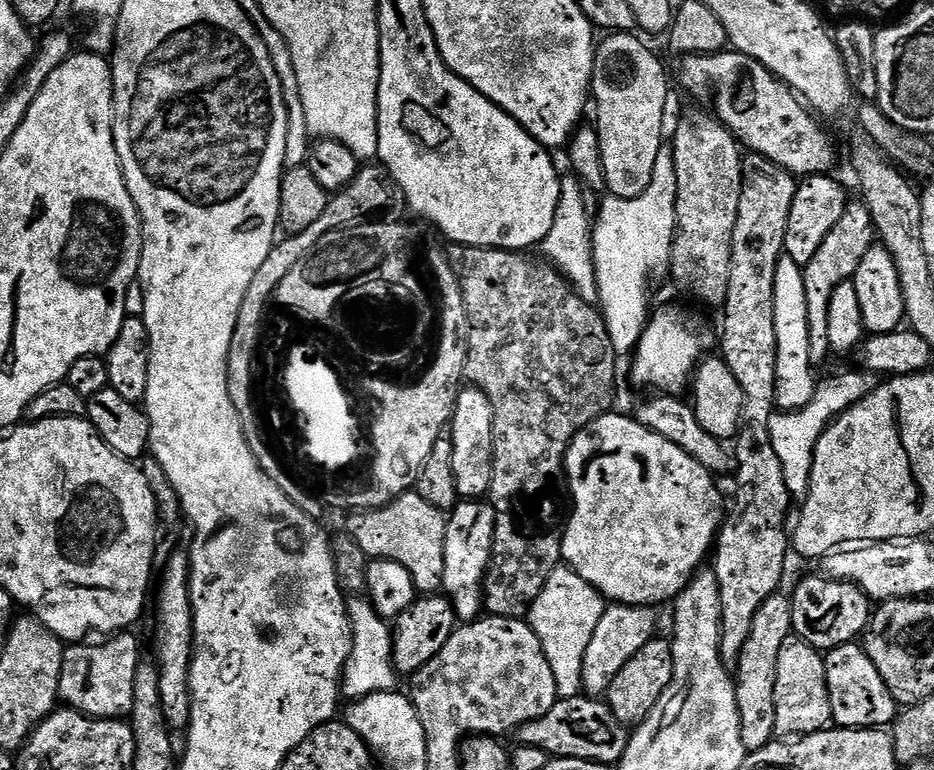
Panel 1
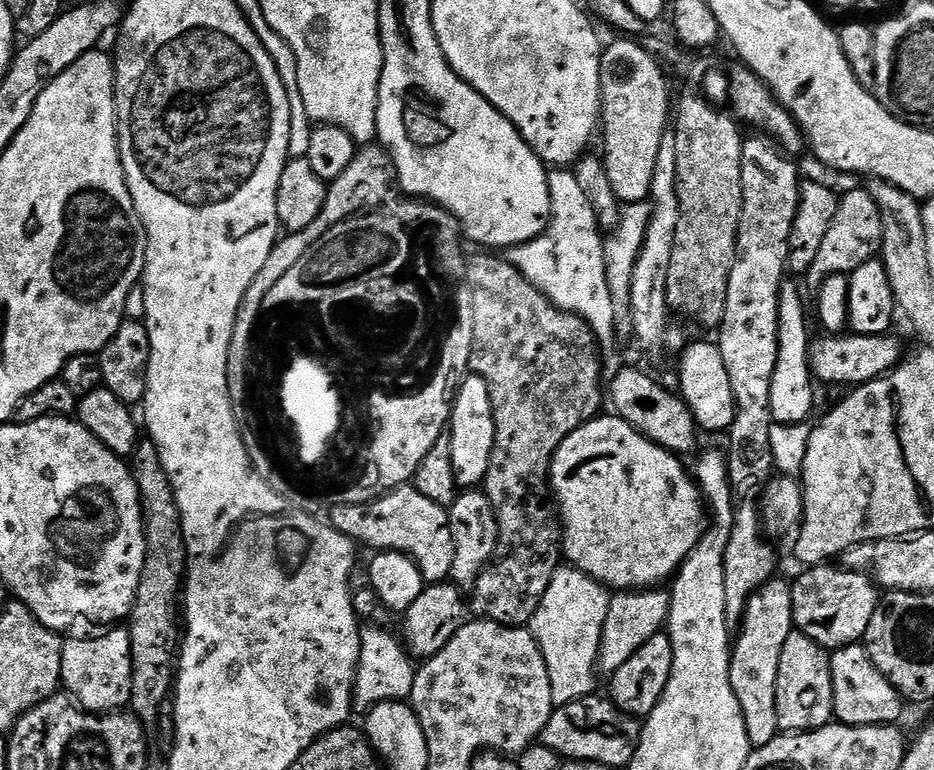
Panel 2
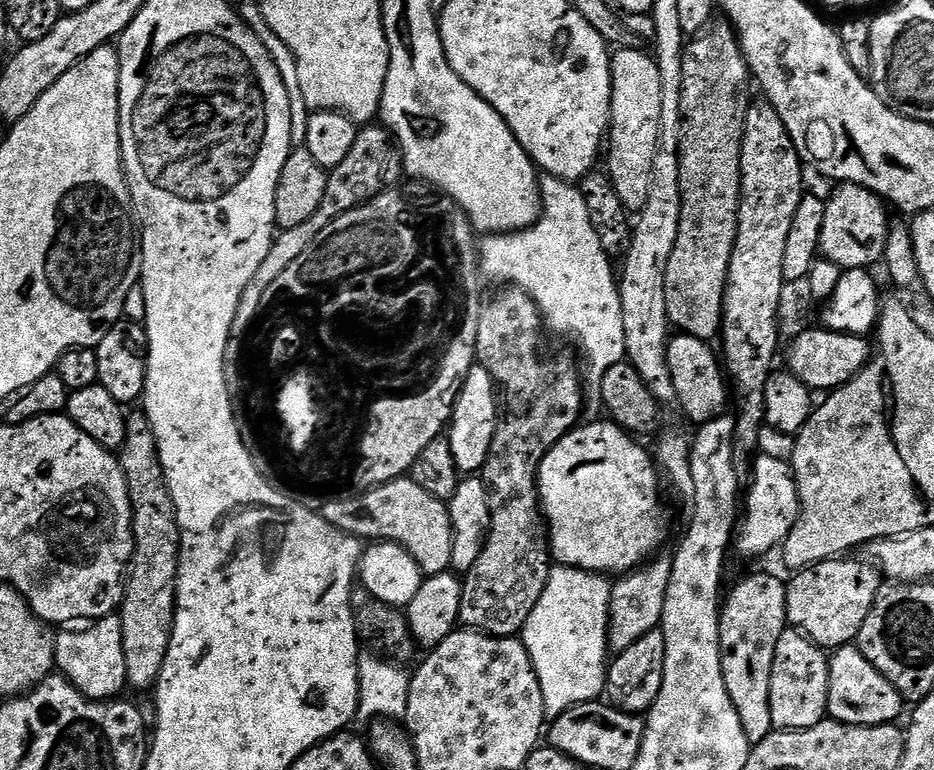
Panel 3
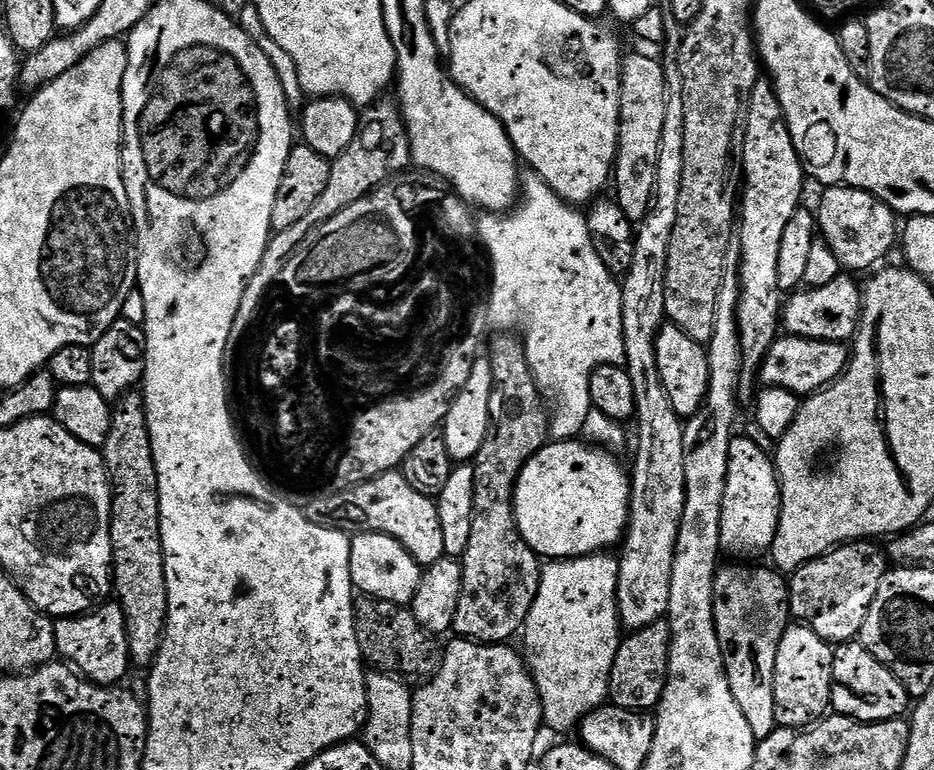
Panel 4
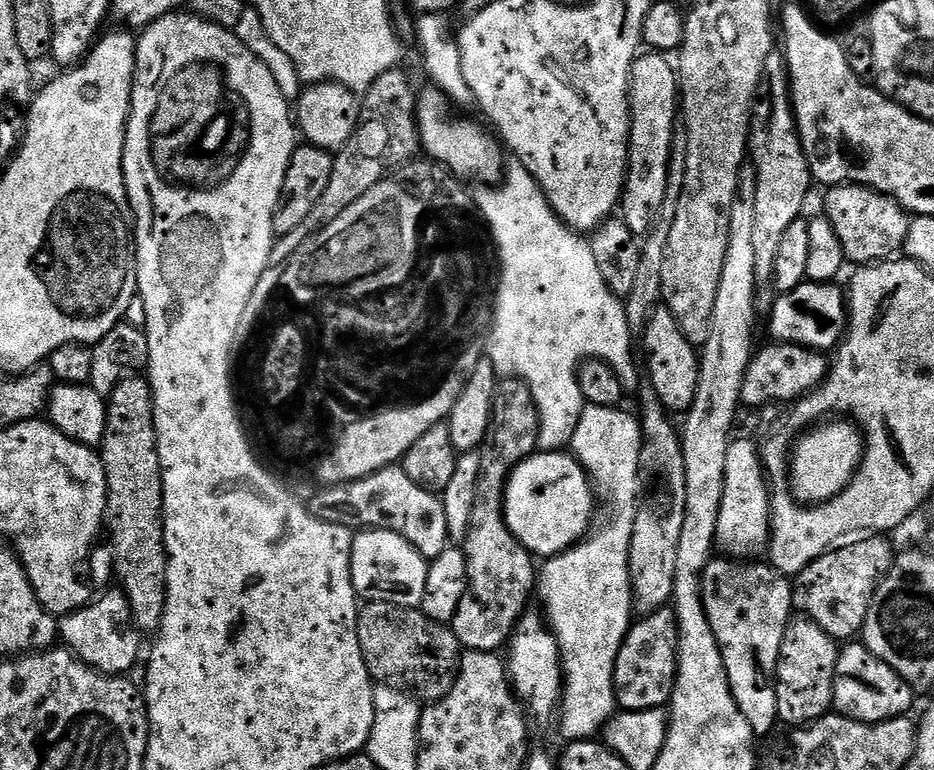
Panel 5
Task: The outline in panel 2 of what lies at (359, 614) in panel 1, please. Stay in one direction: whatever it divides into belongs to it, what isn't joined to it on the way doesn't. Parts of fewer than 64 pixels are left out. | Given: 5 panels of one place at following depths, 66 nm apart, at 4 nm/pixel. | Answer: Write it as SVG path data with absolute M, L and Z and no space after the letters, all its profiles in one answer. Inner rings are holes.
M364 626L360 629L360 657L356 667L356 681L352 683L353 713L367 714L376 704L391 700L404 702L411 697L417 665L410 659L405 645L384 631L388 630L380 626Z

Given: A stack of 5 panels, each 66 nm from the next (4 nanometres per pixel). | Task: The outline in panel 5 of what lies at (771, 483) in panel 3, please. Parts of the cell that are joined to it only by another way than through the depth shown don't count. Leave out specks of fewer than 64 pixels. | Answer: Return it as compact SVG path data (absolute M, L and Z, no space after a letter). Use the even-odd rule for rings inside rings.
M746 438L729 441L723 494L715 531L715 551L729 559L752 560L771 543L771 493L758 446Z

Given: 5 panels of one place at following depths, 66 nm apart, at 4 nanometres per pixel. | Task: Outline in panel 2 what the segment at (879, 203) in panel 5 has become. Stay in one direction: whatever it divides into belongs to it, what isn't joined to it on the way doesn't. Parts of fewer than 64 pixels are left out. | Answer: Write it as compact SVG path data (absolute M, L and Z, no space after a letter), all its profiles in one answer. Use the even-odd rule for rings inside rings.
M856 188L853 192L840 196L838 214L834 214L834 222L830 222L830 231L822 241L818 250L818 258L806 273L806 280L812 290L819 289L826 278L843 276L858 270L866 262L879 257L882 246L882 214L878 214L878 202L874 202L871 191Z

